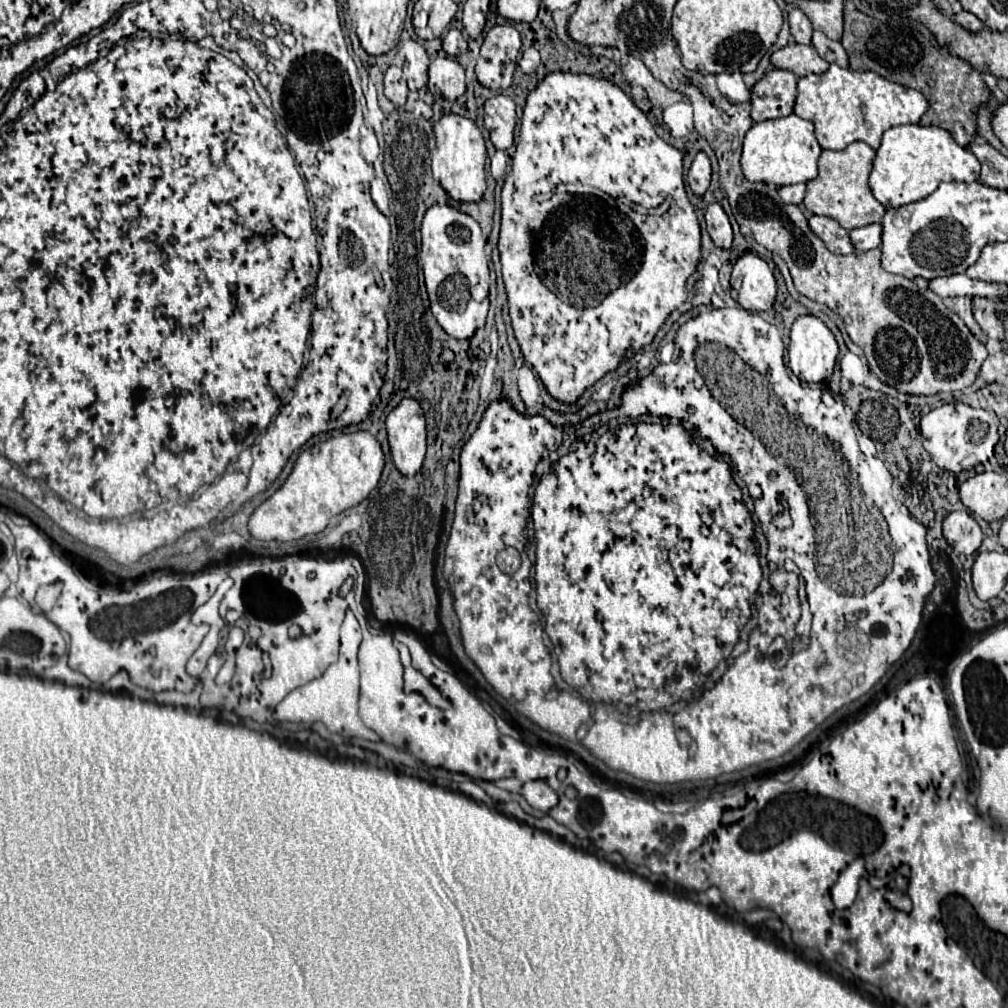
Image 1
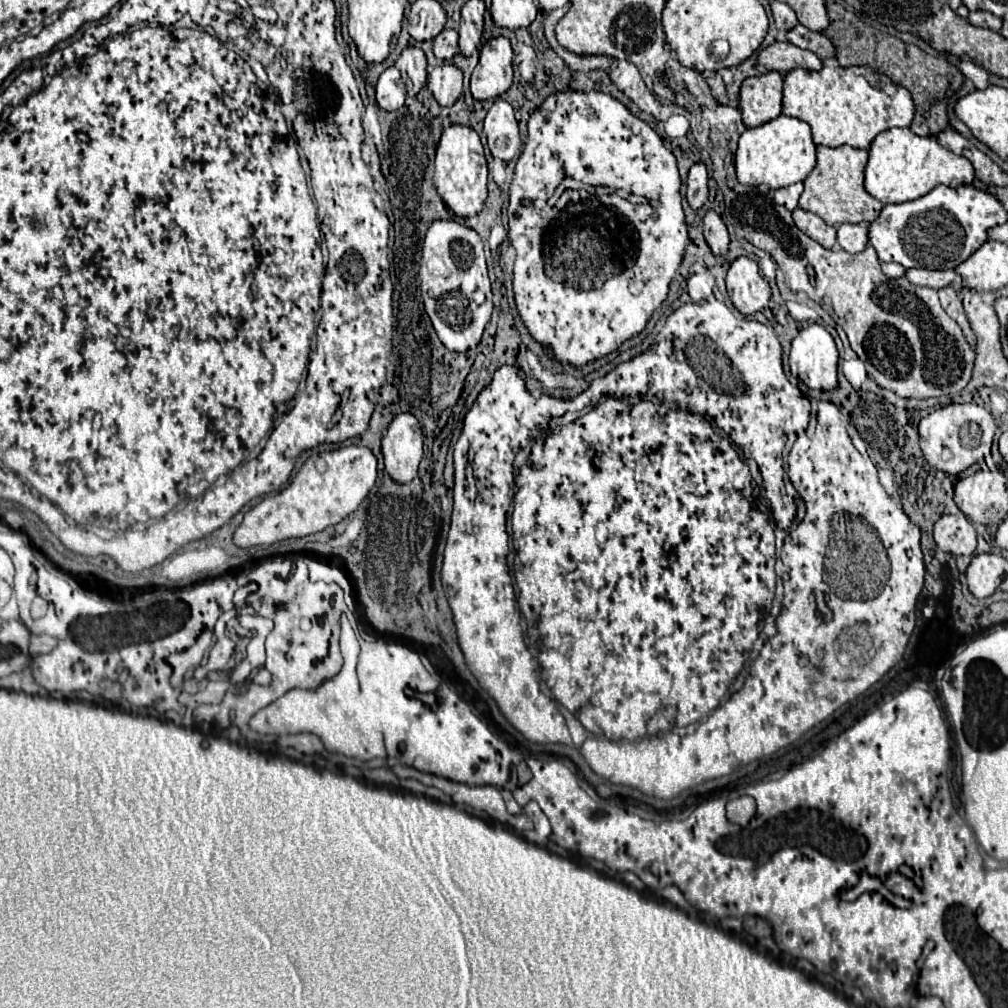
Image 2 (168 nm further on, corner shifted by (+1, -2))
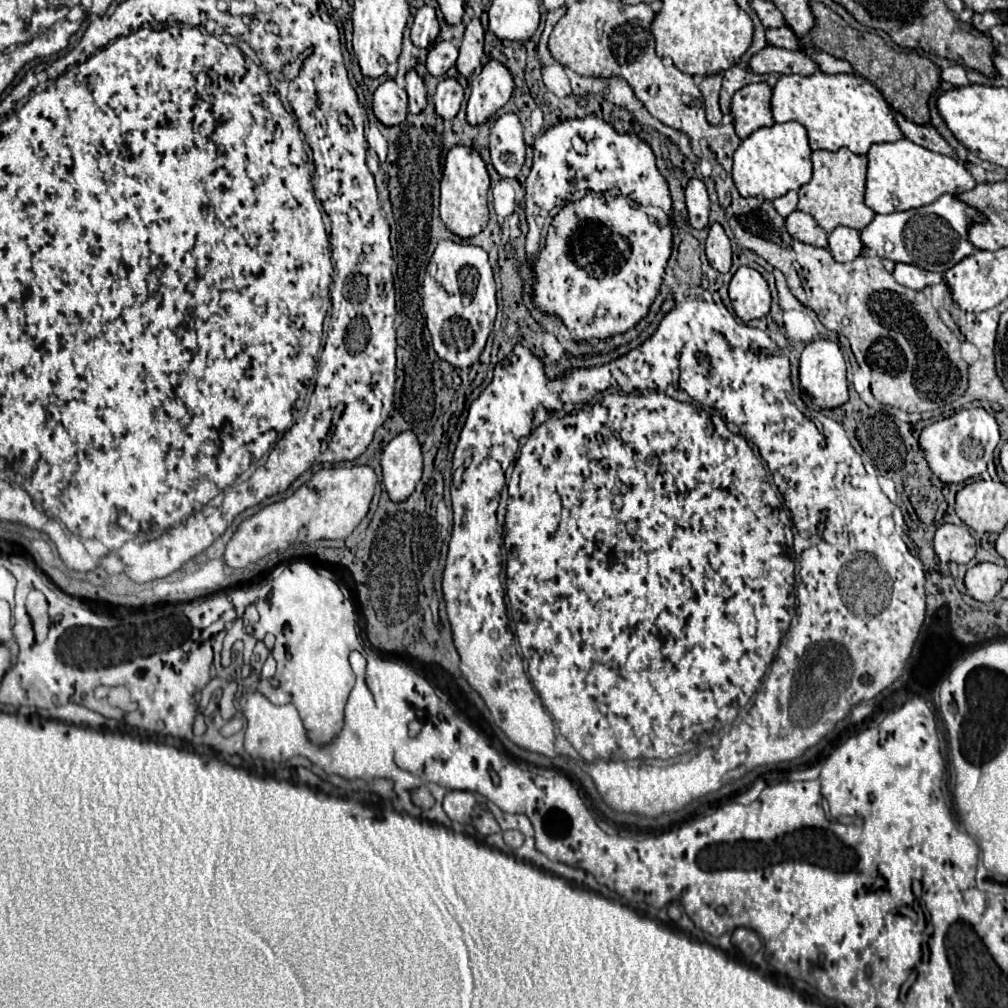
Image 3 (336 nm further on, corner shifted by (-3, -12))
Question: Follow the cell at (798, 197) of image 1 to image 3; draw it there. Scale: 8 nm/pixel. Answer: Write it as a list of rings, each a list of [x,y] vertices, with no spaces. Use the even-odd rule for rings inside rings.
[[[788,191],[786,195],[774,199],[774,209],[776,209],[782,217],[788,217],[788,215],[796,209],[796,203],[798,203],[796,191]]]

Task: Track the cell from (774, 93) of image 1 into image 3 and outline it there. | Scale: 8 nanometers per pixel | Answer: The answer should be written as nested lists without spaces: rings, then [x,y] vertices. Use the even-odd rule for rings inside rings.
[[[750,83],[732,95],[730,113],[734,117],[734,129],[740,139],[746,139],[760,127],[774,125],[770,97],[772,87],[766,83]]]

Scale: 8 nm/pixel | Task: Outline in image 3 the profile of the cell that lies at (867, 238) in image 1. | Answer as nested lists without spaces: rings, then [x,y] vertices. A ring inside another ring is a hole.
[[[836,227],[828,237],[828,247],[836,261],[850,263],[854,261],[862,251],[862,239],[856,229],[850,227]]]

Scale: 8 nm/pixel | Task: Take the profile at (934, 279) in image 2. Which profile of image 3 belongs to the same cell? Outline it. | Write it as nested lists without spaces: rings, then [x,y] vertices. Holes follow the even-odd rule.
[[[896,263],[892,275],[900,285],[910,287],[910,289],[924,289],[928,285],[944,281],[940,273],[932,273],[932,271],[920,269],[920,267],[910,265],[910,263]]]

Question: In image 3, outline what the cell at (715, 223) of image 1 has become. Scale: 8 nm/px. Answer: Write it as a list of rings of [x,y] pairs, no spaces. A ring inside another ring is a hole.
[[[720,223],[710,225],[710,233],[708,233],[708,239],[706,239],[706,257],[708,257],[708,263],[716,271],[720,271],[720,273],[730,271],[730,265],[732,265],[730,239],[724,233]]]

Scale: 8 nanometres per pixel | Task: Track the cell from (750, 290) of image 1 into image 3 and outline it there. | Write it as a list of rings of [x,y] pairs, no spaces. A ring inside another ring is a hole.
[[[740,267],[730,281],[730,301],[742,321],[766,317],[770,311],[770,291],[766,279],[750,267]]]

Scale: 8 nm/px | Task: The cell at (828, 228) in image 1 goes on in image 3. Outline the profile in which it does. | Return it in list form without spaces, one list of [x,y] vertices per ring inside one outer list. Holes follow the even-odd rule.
[[[792,211],[786,219],[786,231],[790,233],[792,239],[808,243],[808,245],[816,245],[816,247],[828,247],[828,235],[822,227],[818,227],[818,223],[802,213],[802,211]]]

